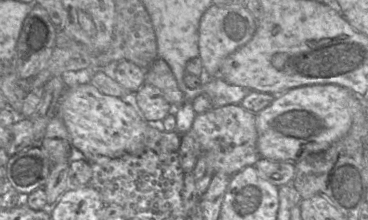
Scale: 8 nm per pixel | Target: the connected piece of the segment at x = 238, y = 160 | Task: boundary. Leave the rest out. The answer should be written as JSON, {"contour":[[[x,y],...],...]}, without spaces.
{"contour":[[[240,104],[211,108],[197,114],[191,131],[198,141],[202,156],[205,156],[214,173],[233,176],[247,166],[253,166],[260,158],[257,149],[256,114]]]}

